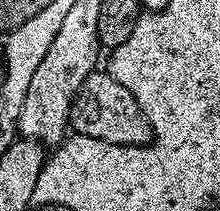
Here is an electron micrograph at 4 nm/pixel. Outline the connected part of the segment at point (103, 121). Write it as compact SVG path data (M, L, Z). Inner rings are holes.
M106 69L93 70L89 77L85 77L71 106L71 123L74 134L97 137L115 145L141 147L153 138L149 121L137 105L133 93L129 93L129 89L125 89L125 85L121 85L121 81L113 78Z

